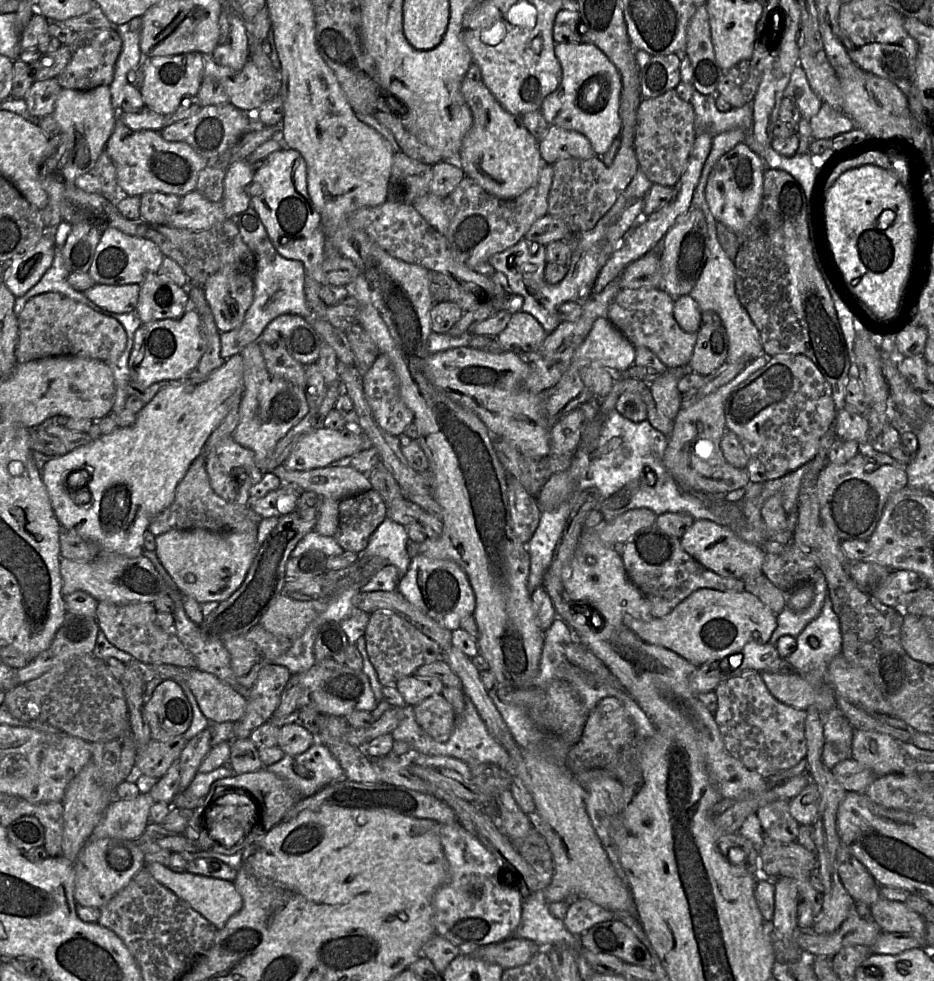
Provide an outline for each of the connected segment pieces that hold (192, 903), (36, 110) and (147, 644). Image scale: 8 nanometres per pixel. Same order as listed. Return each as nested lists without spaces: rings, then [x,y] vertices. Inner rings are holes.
[[[158,863],[145,864],[144,868],[155,880],[209,921],[216,930],[221,930],[228,920],[243,907],[242,897],[233,882],[192,874],[186,871],[184,873],[173,872],[168,867]]]
[[[57,78],[44,81],[34,81],[25,96],[26,105],[30,115],[41,119],[51,115],[55,109],[55,103],[62,87]]]
[[[99,602],[96,619],[100,630],[118,649],[131,654],[147,664],[170,664],[177,667],[196,669],[196,659],[182,644],[174,630],[164,630],[157,624],[153,603],[136,602],[117,605]]]

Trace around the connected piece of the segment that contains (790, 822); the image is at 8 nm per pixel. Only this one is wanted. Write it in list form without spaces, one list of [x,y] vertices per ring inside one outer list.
[[[777,800],[757,810],[765,837],[783,842],[797,841],[800,824],[789,812],[789,801]]]

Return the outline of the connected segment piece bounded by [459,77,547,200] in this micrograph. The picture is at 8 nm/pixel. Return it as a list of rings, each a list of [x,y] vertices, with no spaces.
[[[465,77],[461,92],[468,104],[473,124],[464,137],[459,152],[459,166],[489,194],[500,199],[513,199],[535,185],[547,164],[539,150],[539,142],[523,125],[521,117],[505,110],[483,81]]]

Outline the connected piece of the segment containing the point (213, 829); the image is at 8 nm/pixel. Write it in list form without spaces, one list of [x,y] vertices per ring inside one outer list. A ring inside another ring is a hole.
[[[216,791],[205,810],[205,823],[209,837],[229,848],[251,833],[257,823],[257,813],[247,796]]]

